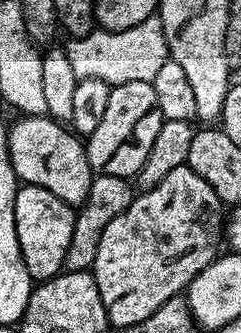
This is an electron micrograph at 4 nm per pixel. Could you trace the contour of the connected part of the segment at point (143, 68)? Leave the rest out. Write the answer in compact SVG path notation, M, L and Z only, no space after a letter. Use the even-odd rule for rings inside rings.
M158 16L141 20L141 24L124 30L109 31L95 28L85 37L71 38L68 43L64 50L69 56L73 74L79 80L105 80L111 87L120 86L129 80L154 82L161 64L169 60L165 32Z

